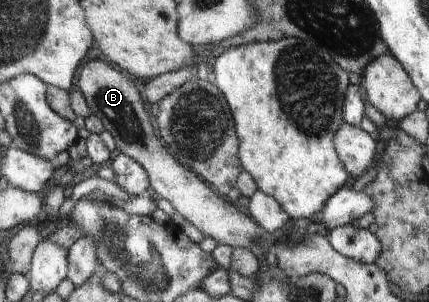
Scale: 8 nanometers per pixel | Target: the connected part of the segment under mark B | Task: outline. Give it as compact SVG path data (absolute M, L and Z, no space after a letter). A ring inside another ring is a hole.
M100 59L87 60L79 71L78 89L83 93L91 113L101 120L103 129L115 139L116 150L135 160L145 170L150 183L150 193L167 200L175 211L199 229L204 237L211 238L218 244L233 249L251 249L254 243L259 244L260 228L257 222L253 222L247 214L241 214L233 203L229 204L219 198L189 168L175 161L162 138L155 136L143 102L137 94L137 86L133 81L129 82L129 78L125 78L117 67L113 68Z

